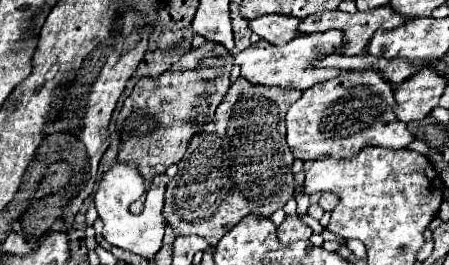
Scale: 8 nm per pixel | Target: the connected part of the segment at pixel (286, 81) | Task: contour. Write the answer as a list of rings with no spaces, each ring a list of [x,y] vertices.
[[[324,31],[324,33],[308,33],[294,37],[286,45],[272,45],[268,41],[258,41],[256,45],[250,45],[246,51],[240,51],[234,55],[234,65],[240,67],[240,75],[250,83],[260,85],[278,85],[278,87],[296,87],[300,91],[312,87],[314,83],[320,83],[324,79],[336,77],[340,71],[336,69],[312,69],[312,61],[320,55],[328,55],[344,41],[344,33],[336,31]]]

